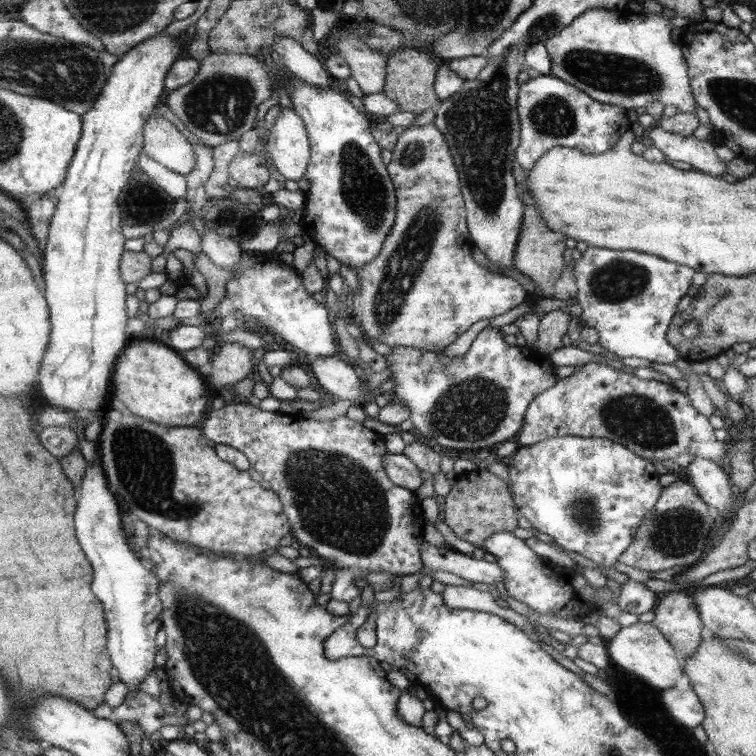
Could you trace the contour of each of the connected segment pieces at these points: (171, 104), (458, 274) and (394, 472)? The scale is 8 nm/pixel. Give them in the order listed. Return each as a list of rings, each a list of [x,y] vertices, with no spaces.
[[[211,52],[202,59],[194,80],[169,91],[162,104],[166,104],[186,128],[208,146],[239,140],[244,132],[255,128],[256,108],[274,92],[262,61],[263,57],[256,55]]]
[[[433,122],[408,127],[398,134],[398,142],[391,153],[388,172],[395,188],[395,222],[380,254],[371,263],[355,270],[358,288],[353,292],[352,309],[357,324],[366,334],[366,341],[374,339],[390,347],[402,345],[438,352],[452,344],[476,321],[492,320],[527,302],[529,296],[516,279],[496,275],[474,262],[470,246],[475,244],[466,228],[467,208],[460,190],[459,172],[444,134],[438,127]]]
[[[404,453],[384,454],[382,467],[394,484],[408,488],[408,490],[416,491],[424,482],[422,479],[423,470],[420,470]]]

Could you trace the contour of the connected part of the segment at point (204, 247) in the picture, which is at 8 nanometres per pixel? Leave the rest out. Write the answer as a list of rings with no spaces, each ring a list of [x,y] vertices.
[[[214,230],[204,232],[204,236],[201,238],[201,251],[216,266],[230,271],[243,258],[240,245],[236,244],[232,238],[224,238],[224,236],[216,234]]]

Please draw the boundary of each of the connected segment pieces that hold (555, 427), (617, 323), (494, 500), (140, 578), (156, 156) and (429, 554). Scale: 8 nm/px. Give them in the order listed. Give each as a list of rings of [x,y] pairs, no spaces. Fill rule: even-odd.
[[[588,363],[580,368],[576,368],[572,376],[568,378],[560,379],[554,387],[548,389],[546,392],[542,392],[535,400],[531,403],[531,406],[527,408],[526,412],[526,422],[524,423],[523,430],[520,431],[520,436],[516,437],[516,442],[518,445],[532,445],[539,443],[540,441],[547,438],[554,438],[556,436],[581,436],[581,437],[592,437],[592,438],[607,438],[612,441],[618,441],[620,444],[627,445],[632,452],[638,453],[641,457],[645,459],[655,460],[655,461],[672,461],[678,466],[687,467],[688,464],[692,462],[692,459],[696,458],[696,455],[704,459],[712,459],[712,461],[719,464],[724,471],[728,472],[730,468],[728,467],[728,448],[726,448],[725,442],[718,442],[714,438],[714,428],[710,426],[708,418],[704,416],[699,409],[695,408],[695,405],[691,403],[691,399],[687,394],[680,392],[674,385],[659,382],[656,380],[647,380],[637,378],[633,373],[625,373],[621,371],[620,366],[615,364],[603,365],[600,363]]]
[[[588,245],[588,249],[582,252],[582,258],[576,260],[572,268],[572,276],[578,287],[575,298],[582,307],[584,325],[594,328],[599,334],[597,343],[618,357],[647,359],[651,363],[672,365],[680,359],[680,351],[671,343],[667,332],[674,322],[678,302],[686,298],[686,292],[692,286],[694,272],[694,268],[672,263],[651,253],[616,251]]]
[[[478,468],[458,475],[444,498],[444,522],[458,538],[475,547],[482,548],[487,539],[497,532],[516,532],[516,528],[520,528],[520,516],[515,497],[512,496],[512,488],[508,488],[508,480],[488,469]]]
[[[99,461],[87,463],[84,479],[76,486],[78,507],[76,508],[76,536],[94,566],[92,591],[106,609],[108,625],[107,649],[115,663],[118,680],[128,686],[134,694],[140,683],[154,670],[156,656],[156,632],[160,630],[162,598],[159,594],[160,578],[155,571],[142,566],[130,550],[122,532],[120,508],[106,484],[106,473]]]
[[[152,112],[152,118],[148,119],[148,126],[144,127],[144,132],[146,133],[144,155],[184,177],[196,167],[192,144],[161,113]]]
[[[424,540],[422,546],[424,568],[429,570],[444,570],[457,574],[470,582],[494,585],[504,580],[504,569],[498,563],[478,560],[472,554],[465,554],[452,547],[436,546]]]

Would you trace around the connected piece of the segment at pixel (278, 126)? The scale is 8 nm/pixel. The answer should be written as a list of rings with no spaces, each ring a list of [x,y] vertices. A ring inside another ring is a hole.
[[[290,106],[282,107],[268,133],[268,150],[286,180],[298,181],[304,176],[308,158],[311,158],[310,145],[303,117]]]

